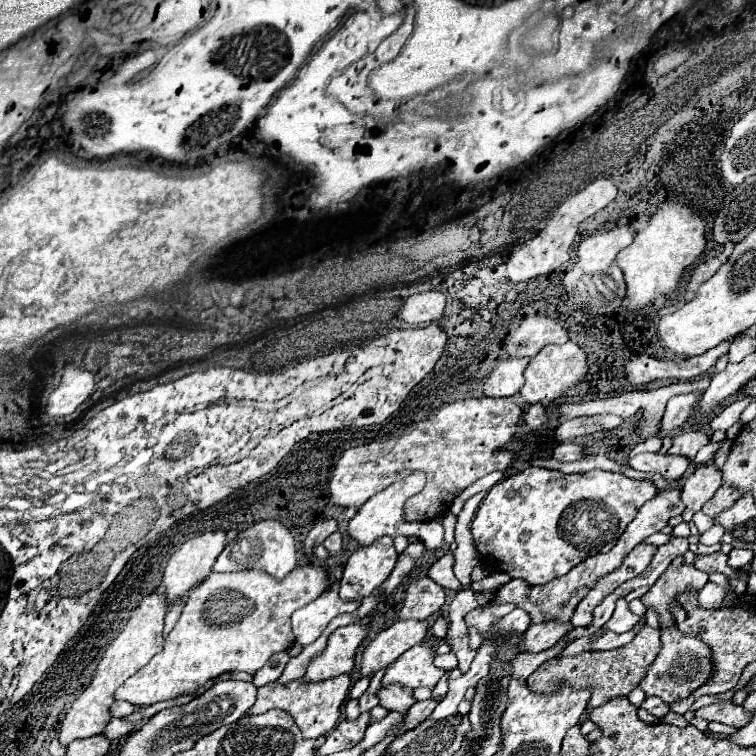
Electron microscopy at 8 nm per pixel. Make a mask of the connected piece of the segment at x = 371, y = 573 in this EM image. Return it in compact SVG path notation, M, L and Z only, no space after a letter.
M389 536L377 540L377 544L369 544L369 548L357 548L349 556L339 580L341 600L363 600L377 590L395 568L397 556L393 538Z

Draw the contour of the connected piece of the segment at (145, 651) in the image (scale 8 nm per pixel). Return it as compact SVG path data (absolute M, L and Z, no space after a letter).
M159 590L153 592L151 596L147 596L139 604L139 608L129 618L125 630L107 648L103 660L97 666L95 678L91 680L87 690L73 702L73 706L69 708L65 718L61 720L61 726L57 728L57 734L59 734L59 742L63 746L67 746L69 742L73 742L77 738L89 738L89 736L103 734L105 726L111 720L111 710L109 708L115 702L113 694L117 692L117 688L121 684L125 684L125 680L131 678L135 672L139 672L157 652L161 652L163 642L165 642L163 640L163 616L165 616L167 608L169 608L167 600Z

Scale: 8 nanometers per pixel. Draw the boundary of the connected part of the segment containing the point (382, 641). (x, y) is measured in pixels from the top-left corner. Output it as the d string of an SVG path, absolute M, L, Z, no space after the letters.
M401 620L381 630L361 656L361 676L373 676L377 670L389 668L405 650L419 644L429 628L429 620Z

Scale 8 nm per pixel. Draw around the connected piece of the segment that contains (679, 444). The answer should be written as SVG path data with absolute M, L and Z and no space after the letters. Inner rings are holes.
M683 432L673 438L673 446L669 448L669 454L681 454L693 460L697 450L705 444L709 444L709 436L705 432Z

